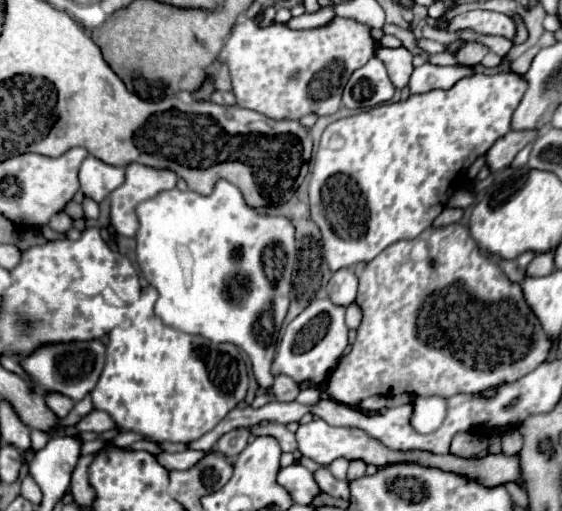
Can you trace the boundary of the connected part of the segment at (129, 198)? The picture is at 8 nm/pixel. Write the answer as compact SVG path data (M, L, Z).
M129 163L125 167L125 181L109 195L111 199L111 225L119 235L133 237L137 231L137 215L133 207L151 199L157 191L177 185L177 175L169 169L157 169L141 163Z

